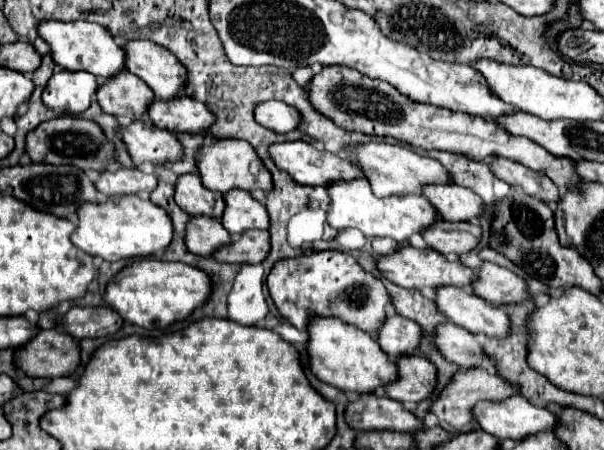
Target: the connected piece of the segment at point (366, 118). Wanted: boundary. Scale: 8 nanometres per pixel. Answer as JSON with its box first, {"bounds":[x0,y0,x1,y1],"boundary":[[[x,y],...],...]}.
{"bounds":[305,66,581,190],"boundary":[[[325,66],[319,74],[315,74],[305,88],[309,102],[323,116],[333,120],[339,128],[357,130],[369,136],[393,136],[401,142],[407,142],[415,148],[423,150],[445,150],[455,154],[465,154],[471,160],[487,160],[487,156],[497,154],[509,160],[517,160],[533,170],[543,170],[561,190],[579,188],[581,178],[575,174],[575,162],[567,158],[551,156],[539,144],[523,138],[511,136],[501,130],[495,122],[483,120],[479,116],[451,112],[447,108],[419,104],[409,96],[403,96],[397,88],[383,80],[373,80],[363,76],[361,72],[347,66]]]}

